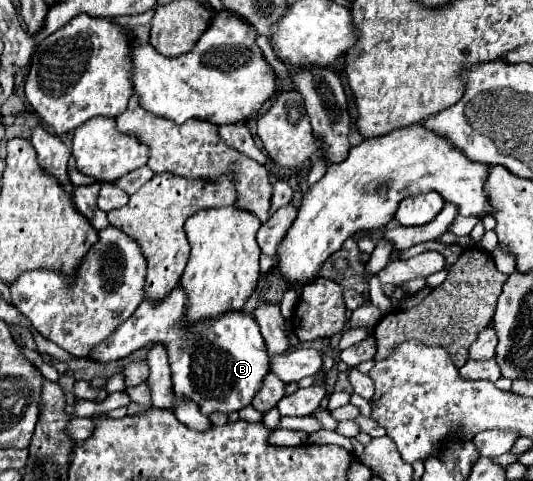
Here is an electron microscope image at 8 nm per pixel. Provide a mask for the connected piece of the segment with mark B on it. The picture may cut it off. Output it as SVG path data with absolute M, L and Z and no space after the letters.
M175 292L161 304L143 302L107 340L95 344L89 352L89 360L109 364L121 360L131 352L147 344L163 344L169 354L169 366L173 372L173 390L185 400L193 400L201 414L213 412L231 414L249 406L263 386L269 374L269 356L255 320L243 312L229 312L217 320L201 320L187 326L185 318L185 292Z

